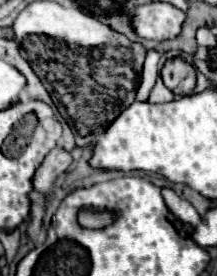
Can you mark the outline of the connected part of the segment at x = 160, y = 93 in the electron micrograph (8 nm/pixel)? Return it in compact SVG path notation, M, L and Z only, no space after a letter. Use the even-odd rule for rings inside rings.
M159 78L155 88L151 90L151 96L149 96L149 102L171 102L175 98L175 94L163 84L163 80Z

